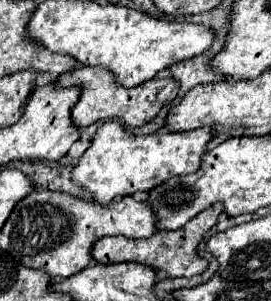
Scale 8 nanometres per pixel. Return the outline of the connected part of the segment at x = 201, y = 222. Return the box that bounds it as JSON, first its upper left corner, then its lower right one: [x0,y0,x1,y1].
[93,202,223,278]

